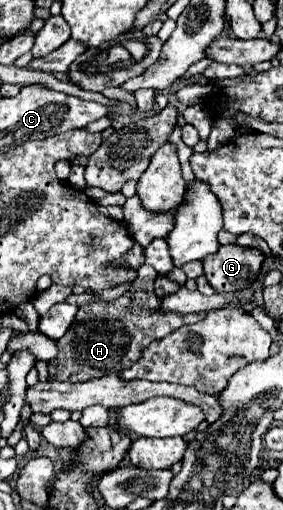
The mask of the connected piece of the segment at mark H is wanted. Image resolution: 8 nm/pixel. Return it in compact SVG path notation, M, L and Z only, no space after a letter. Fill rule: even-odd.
M141 264L137 270L139 278L133 282L129 292L119 296L113 302L95 300L91 304L79 306L75 324L65 332L63 338L57 342L57 356L49 360L49 376L59 382L87 382L107 374L119 374L131 364L135 364L141 352L157 338L171 334L173 330L199 322L205 314L177 314L177 312L163 312L159 308L159 298L153 292L153 282L157 278L155 268Z

